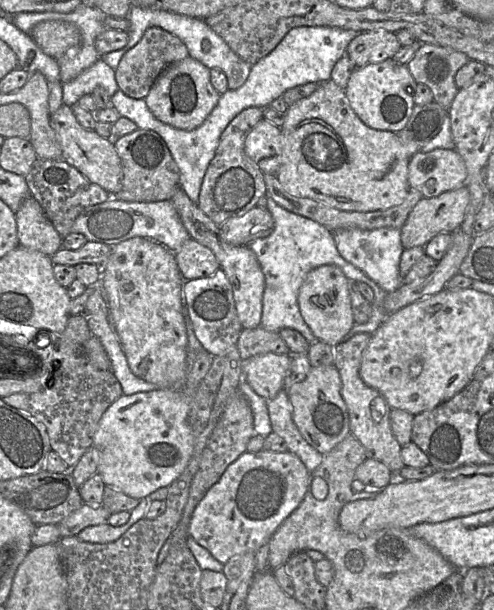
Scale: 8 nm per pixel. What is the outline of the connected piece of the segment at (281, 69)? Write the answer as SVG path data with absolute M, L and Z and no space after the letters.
M302 26L291 29L273 51L252 66L251 72L244 85L236 90L228 89L225 93L221 94L217 105L205 121L200 126L190 131L175 128L158 120L149 110L145 99L131 98L120 89L114 93L110 98L110 101L112 106L122 117L126 117L133 121L139 129L153 130L162 137L180 170L180 187L184 190L190 200L196 204L199 199L204 175L209 163L215 155L216 149L219 145L220 136L228 124L240 112L247 108L266 108L270 106L274 100L282 98L283 94L291 88L310 82L319 85L320 83L329 80L335 64L339 59L346 55L347 46L359 33L361 32L333 27Z

